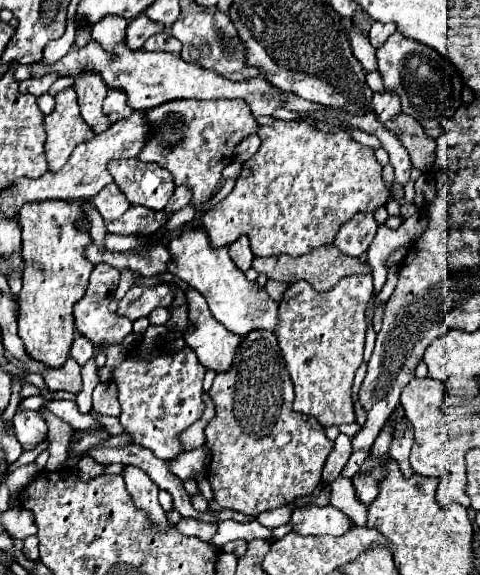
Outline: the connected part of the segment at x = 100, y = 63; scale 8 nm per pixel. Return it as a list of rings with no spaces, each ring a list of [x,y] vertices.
[[[91,40],[85,48],[71,48],[67,56],[57,60],[53,66],[39,64],[31,70],[31,76],[43,76],[51,70],[59,70],[61,76],[75,76],[83,70],[99,72],[101,78],[107,82],[107,86],[115,86],[127,92],[129,106],[133,110],[147,110],[153,106],[159,106],[161,102],[175,100],[175,98],[195,98],[195,100],[215,100],[215,98],[241,98],[249,104],[251,112],[255,116],[271,116],[273,110],[281,106],[281,98],[277,96],[277,88],[273,88],[265,76],[251,78],[247,82],[231,82],[211,70],[203,70],[195,64],[187,64],[181,60],[179,54],[171,52],[145,52],[145,50],[127,50],[125,44],[115,48],[115,58],[107,54],[95,40]]]

